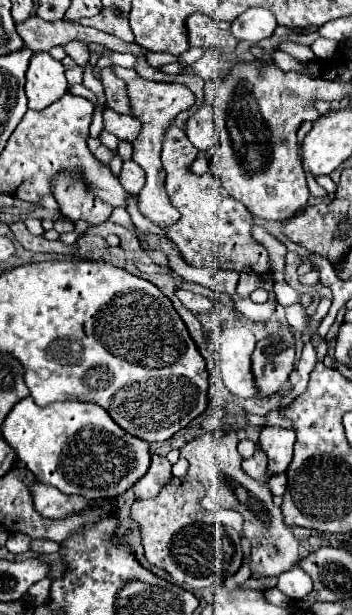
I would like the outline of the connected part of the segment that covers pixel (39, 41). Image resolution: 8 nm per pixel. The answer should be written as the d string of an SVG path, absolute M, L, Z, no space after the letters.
M30 16L28 20L16 24L16 32L22 36L26 46L32 52L48 52L52 46L64 46L70 40L80 40L84 44L88 42L98 42L110 48L112 52L130 52L130 54L148 54L150 50L144 50L136 42L122 42L120 38L114 38L110 34L102 34L102 30L94 30L90 26L82 26L78 22L66 22L66 20L56 20L56 22L46 22L38 16Z

